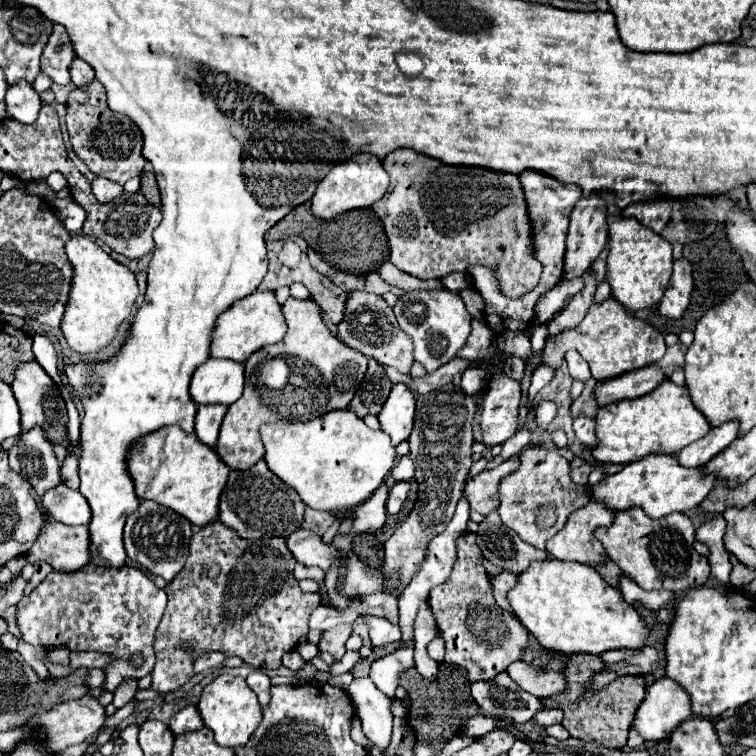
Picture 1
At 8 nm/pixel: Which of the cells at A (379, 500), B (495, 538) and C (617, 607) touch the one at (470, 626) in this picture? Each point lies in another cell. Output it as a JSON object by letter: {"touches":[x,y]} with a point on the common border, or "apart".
{"A":"apart","B":{"touches":[478,547]},"C":{"touches":[523,625]}}

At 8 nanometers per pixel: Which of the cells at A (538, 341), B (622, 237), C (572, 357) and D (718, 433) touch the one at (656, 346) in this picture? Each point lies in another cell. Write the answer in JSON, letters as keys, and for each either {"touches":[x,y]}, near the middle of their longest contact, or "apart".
{"A":{"touches":[544,342]},"B":{"touches":[619,301]},"C":{"touches":[582,357]},"D":"apart"}

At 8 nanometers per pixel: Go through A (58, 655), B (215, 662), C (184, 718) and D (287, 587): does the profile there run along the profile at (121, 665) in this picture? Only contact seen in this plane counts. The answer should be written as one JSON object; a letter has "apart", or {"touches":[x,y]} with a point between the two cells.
{"A":{"touches":[59,644]},"B":"apart","C":"apart","D":{"touches":[156,628]}}

